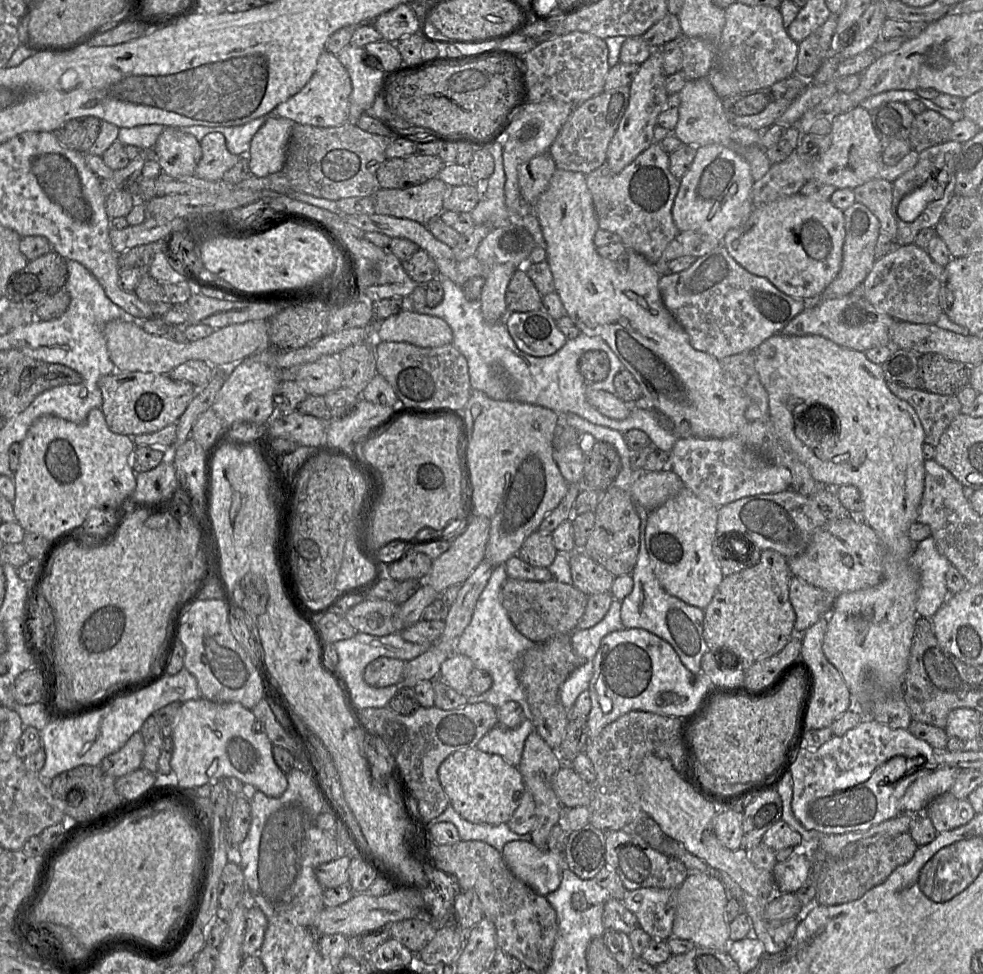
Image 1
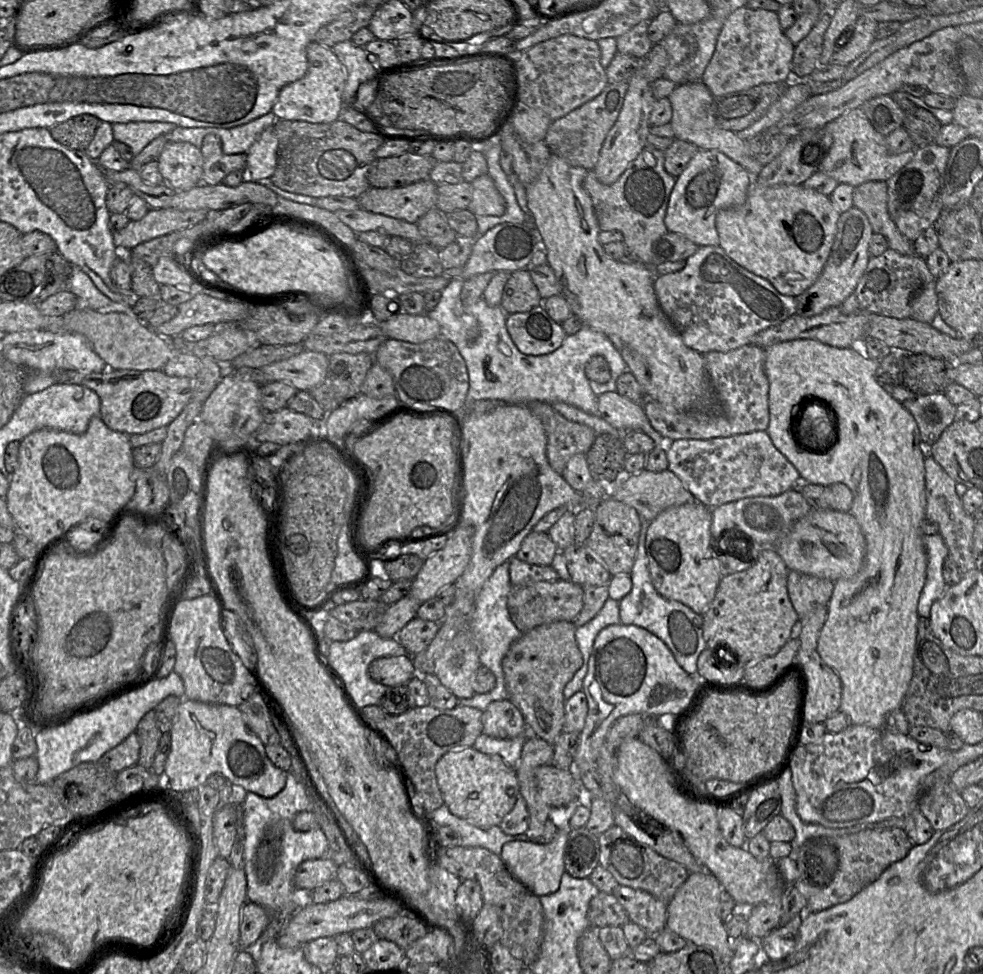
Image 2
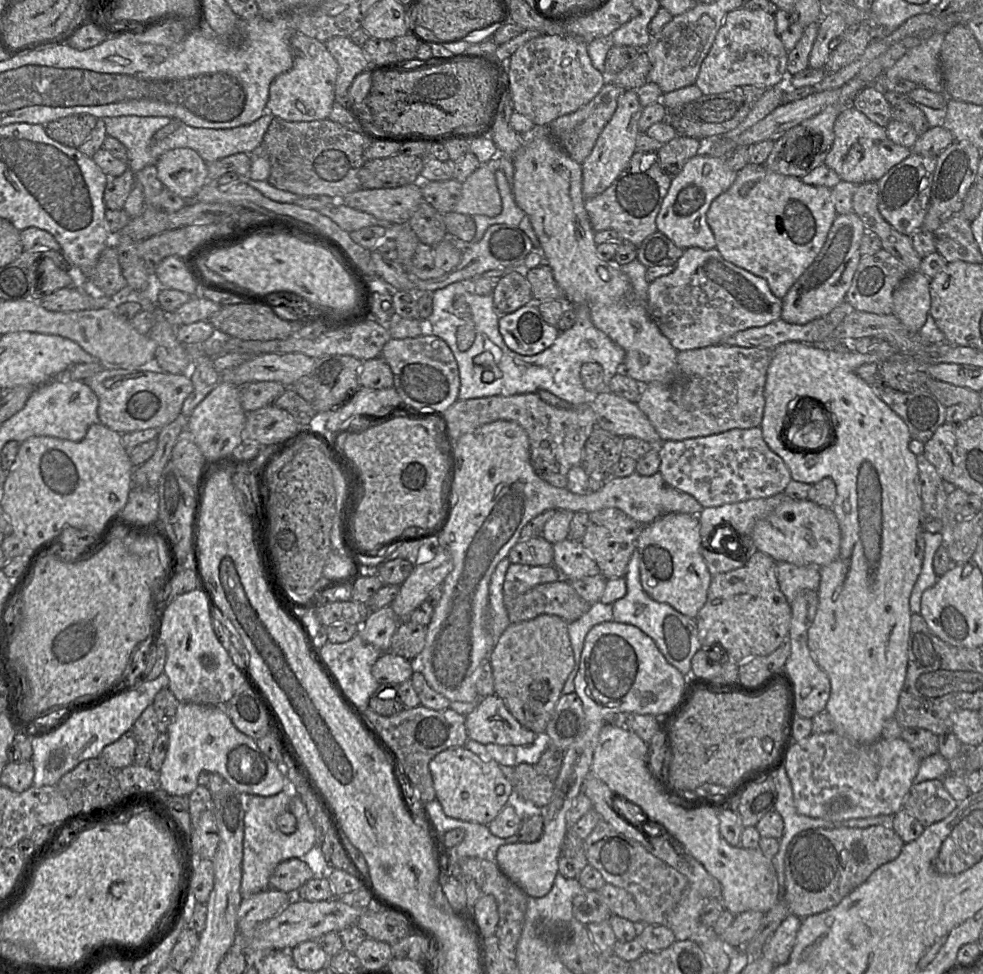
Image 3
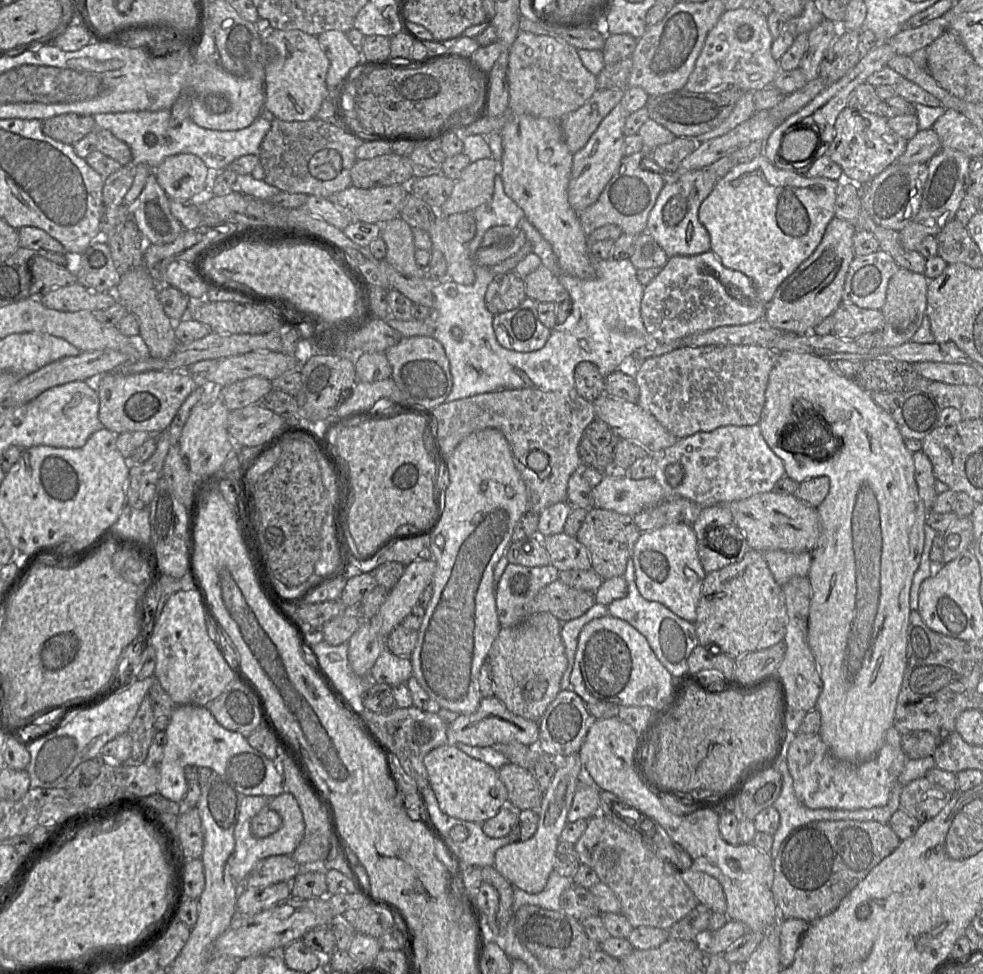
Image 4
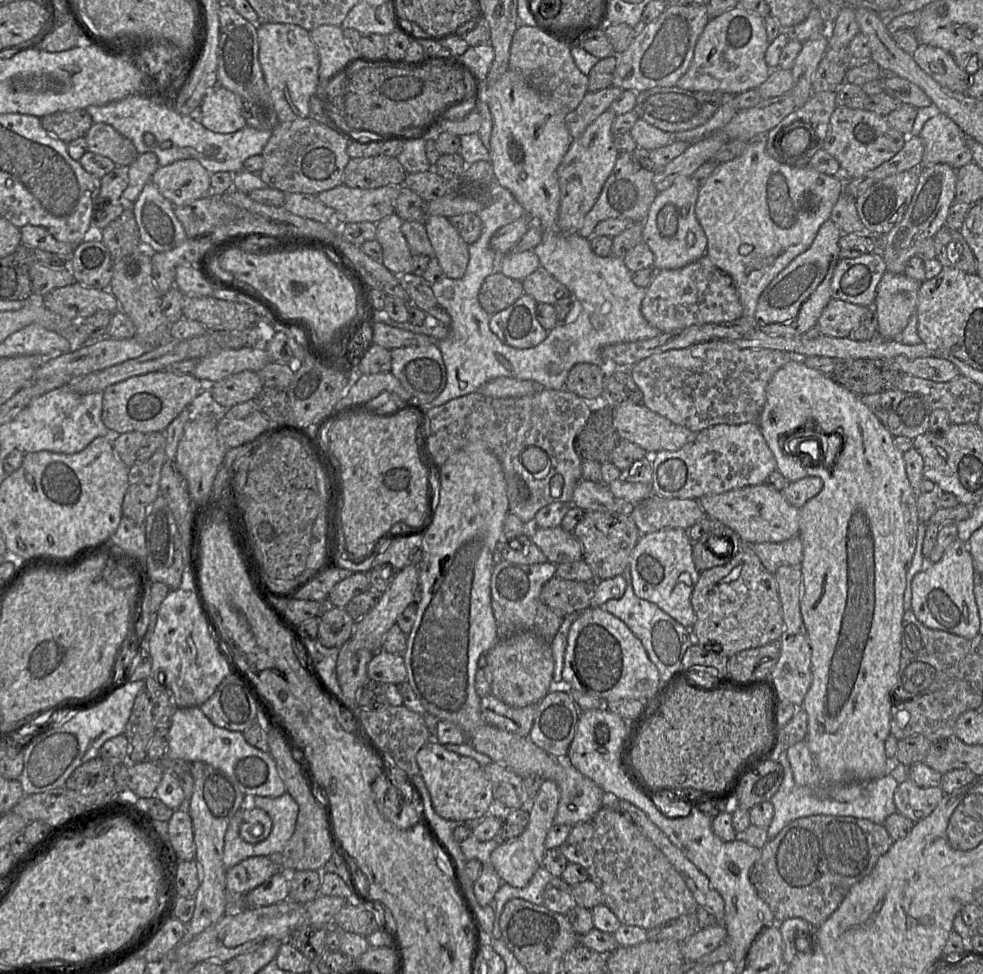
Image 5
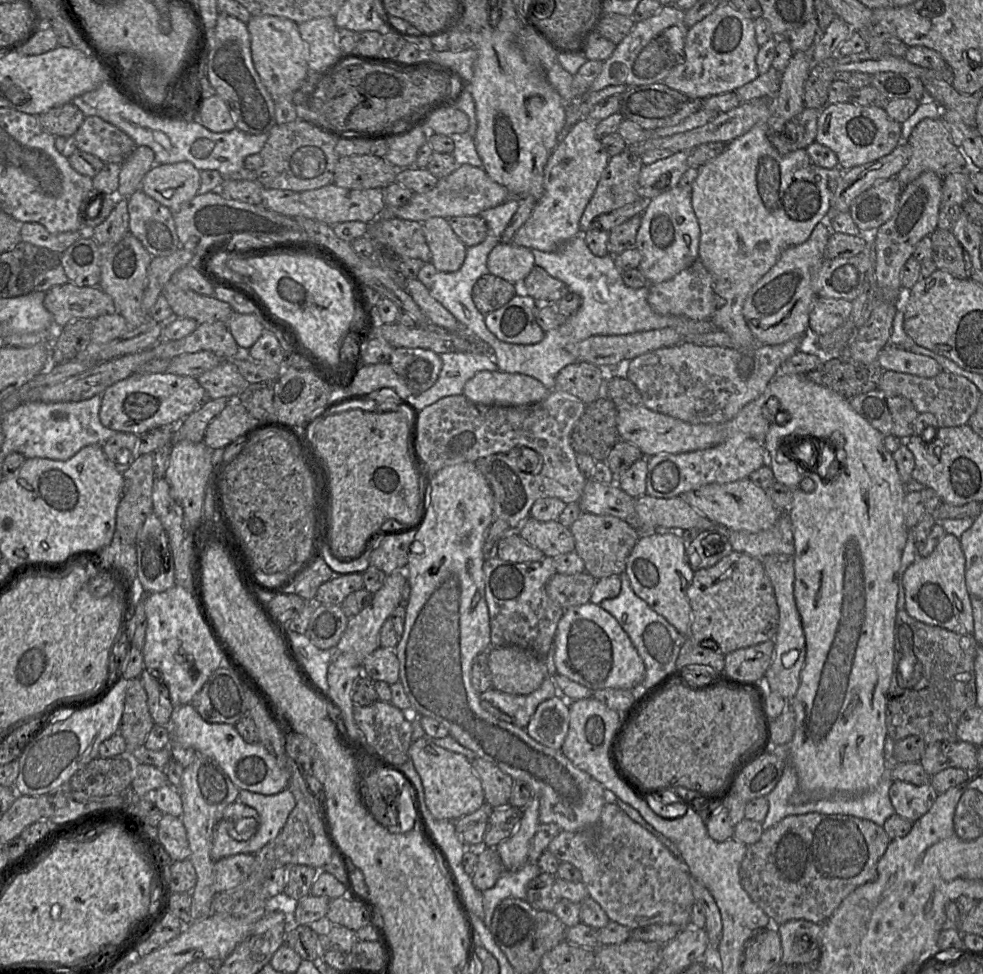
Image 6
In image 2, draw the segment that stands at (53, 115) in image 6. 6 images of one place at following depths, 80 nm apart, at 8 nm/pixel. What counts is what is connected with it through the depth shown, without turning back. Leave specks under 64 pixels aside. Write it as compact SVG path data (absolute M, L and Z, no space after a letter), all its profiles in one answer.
M82 114L51 127L49 131L66 148L84 151L94 138L99 122L91 114Z

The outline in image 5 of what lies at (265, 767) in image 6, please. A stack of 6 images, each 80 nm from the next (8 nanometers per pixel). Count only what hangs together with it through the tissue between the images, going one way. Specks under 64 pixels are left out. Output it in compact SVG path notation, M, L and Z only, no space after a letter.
M199 706L175 710L168 732L166 757L210 765L223 772L244 795L276 798L286 792L276 762L269 752L249 745L241 732L215 726Z

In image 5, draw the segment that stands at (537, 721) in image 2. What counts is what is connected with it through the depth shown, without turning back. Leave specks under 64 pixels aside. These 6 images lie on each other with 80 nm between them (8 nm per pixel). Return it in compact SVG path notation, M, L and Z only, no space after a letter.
M532 632L499 639L487 652L487 664L492 674L491 694L509 706L521 708L539 703L550 692L555 667L551 645Z

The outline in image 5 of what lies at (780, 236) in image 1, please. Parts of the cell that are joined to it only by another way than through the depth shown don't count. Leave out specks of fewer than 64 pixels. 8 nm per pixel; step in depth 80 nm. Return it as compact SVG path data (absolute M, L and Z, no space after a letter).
M764 135L748 142L740 156L731 161L718 164L712 174L700 183L698 198L695 204L695 216L707 238L705 255L719 270L725 272L732 278L743 308L743 315L741 319L737 320L741 321L741 324L750 325L753 323L758 299L763 290L794 258L805 252L811 246L820 226L830 219L832 208L843 193L843 185L846 178L847 177L842 173L840 176L830 176L817 172L810 166L794 167L776 161L770 157L766 151Z

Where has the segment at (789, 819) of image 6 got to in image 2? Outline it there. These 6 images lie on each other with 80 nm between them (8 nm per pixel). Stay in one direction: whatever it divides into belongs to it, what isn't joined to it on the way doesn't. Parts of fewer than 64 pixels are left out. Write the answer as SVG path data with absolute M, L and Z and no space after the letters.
M882 825L855 834L809 838L798 848L792 848L788 857L796 862L798 868L795 886L806 898L806 912L819 912L852 899L866 886L875 882L890 865L903 860L912 847L913 843L904 829L899 826Z

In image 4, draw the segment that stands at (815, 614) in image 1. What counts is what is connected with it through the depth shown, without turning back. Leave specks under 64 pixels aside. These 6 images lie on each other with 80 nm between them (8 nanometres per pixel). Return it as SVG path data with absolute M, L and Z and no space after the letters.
M768 550L763 555L774 579L781 587L795 576L808 577L811 552Z

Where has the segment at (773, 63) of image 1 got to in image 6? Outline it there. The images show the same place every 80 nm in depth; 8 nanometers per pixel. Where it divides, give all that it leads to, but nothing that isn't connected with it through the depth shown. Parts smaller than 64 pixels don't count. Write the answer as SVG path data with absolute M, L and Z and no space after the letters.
M722 2L711 14L688 28L684 60L668 74L663 84L698 99L734 92L760 75L755 61L759 47L754 20L744 16L730 3Z

